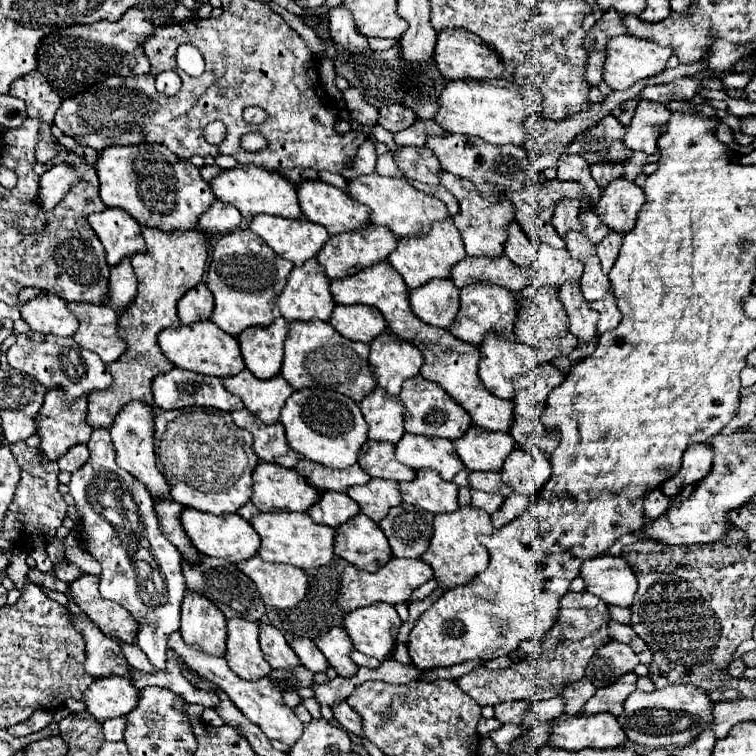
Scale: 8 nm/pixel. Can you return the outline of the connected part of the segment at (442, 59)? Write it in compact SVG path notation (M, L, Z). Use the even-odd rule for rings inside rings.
M449 28L441 30L437 34L437 46L435 46L435 62L441 70L441 74L447 80L487 80L487 78L499 78L503 64L499 56L479 38L463 28Z

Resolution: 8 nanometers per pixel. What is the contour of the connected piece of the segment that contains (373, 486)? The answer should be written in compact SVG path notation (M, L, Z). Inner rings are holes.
M371 478L363 486L351 486L347 494L359 504L361 512L369 516L373 522L381 522L387 516L389 508L401 504L399 484L393 480Z

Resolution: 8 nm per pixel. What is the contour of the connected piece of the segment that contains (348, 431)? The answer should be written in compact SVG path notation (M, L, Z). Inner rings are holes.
M297 390L285 402L281 424L287 430L289 446L307 460L329 468L347 468L355 464L357 454L367 440L367 422L359 406L335 390Z

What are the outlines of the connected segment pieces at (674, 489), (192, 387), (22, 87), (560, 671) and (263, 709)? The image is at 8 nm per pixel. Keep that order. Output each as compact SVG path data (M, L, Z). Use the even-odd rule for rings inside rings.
M693 442L693 444L689 444L689 448L683 456L681 470L675 476L671 476L669 480L665 480L665 484L661 484L661 490L669 498L673 498L683 490L683 486L703 480L711 472L711 466L713 466L711 442Z
M173 368L167 374L159 374L153 378L153 404L161 410L177 410L177 408L185 408L191 406L191 398L195 406L211 406L223 412L233 412L233 410L241 410L243 402L241 398L237 398L235 394L227 392L221 384L221 378L215 376L203 376L191 370L183 370L183 368Z
M33 70L31 74L15 80L11 96L25 100L27 104L27 116L43 120L47 126L53 124L53 116L61 104L59 94L47 84L45 76L41 76L39 70Z
M567 592L561 598L559 604L559 616L553 624L553 628L537 640L541 646L541 654L533 658L525 658L521 662L513 662L505 670L489 670L487 666L477 666L471 672L463 674L457 684L459 688L469 694L479 706L495 706L499 702L507 700L549 700L561 694L561 688L565 688L567 682L579 680L587 668L587 662L591 656L611 642L607 634L607 622L609 622L609 608L607 604L589 594L589 592Z
M175 630L175 632L169 634L167 644L169 644L169 648L173 648L173 650L183 658L183 662L185 662L189 668L193 668L199 676L207 678L209 682L217 684L217 686L231 698L231 702L233 702L251 722L255 722L255 724L265 732L265 736L269 736L269 738L279 738L279 740L287 742L289 746L297 742L297 738L301 736L303 724L301 724L301 720L295 716L295 712L293 712L289 706L285 706L285 702L283 702L283 692L285 692L285 690L291 690L293 686L315 686L315 678L313 678L315 674L313 674L309 668L305 668L303 664L299 664L299 666L295 666L295 668L271 670L267 676L251 682L251 680L239 678L239 676L225 664L223 658L205 654L205 652L201 652L199 646L185 644L185 640L181 638L181 632L179 632L179 630Z

